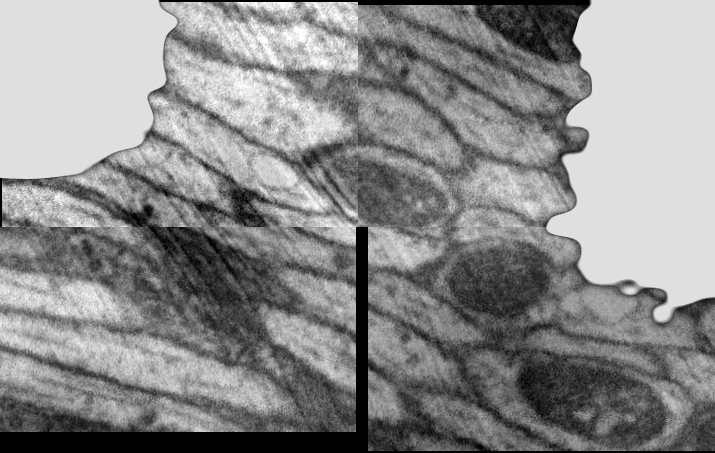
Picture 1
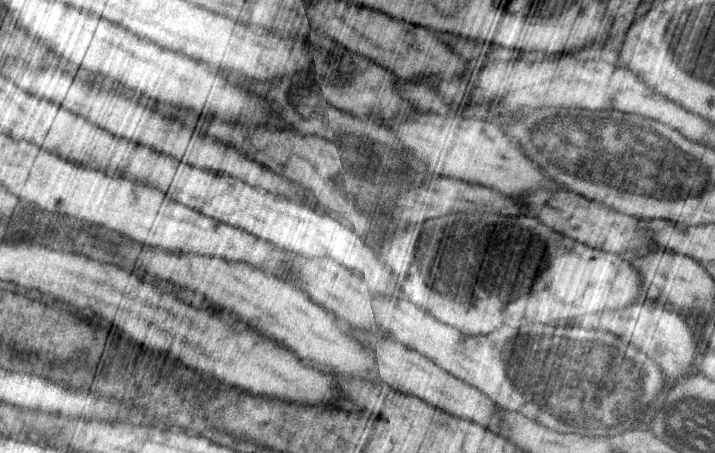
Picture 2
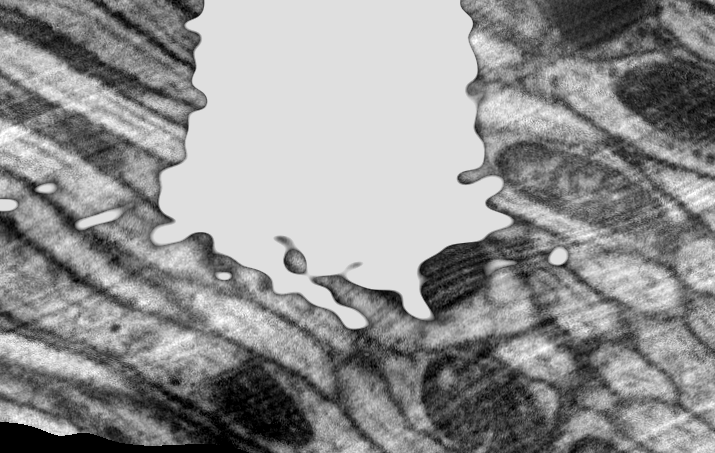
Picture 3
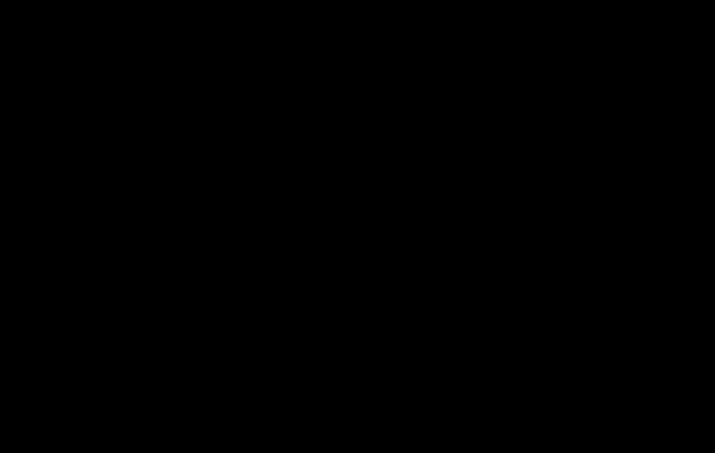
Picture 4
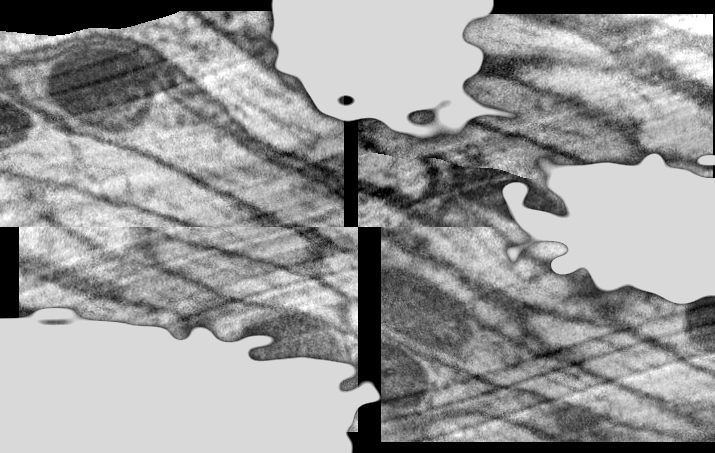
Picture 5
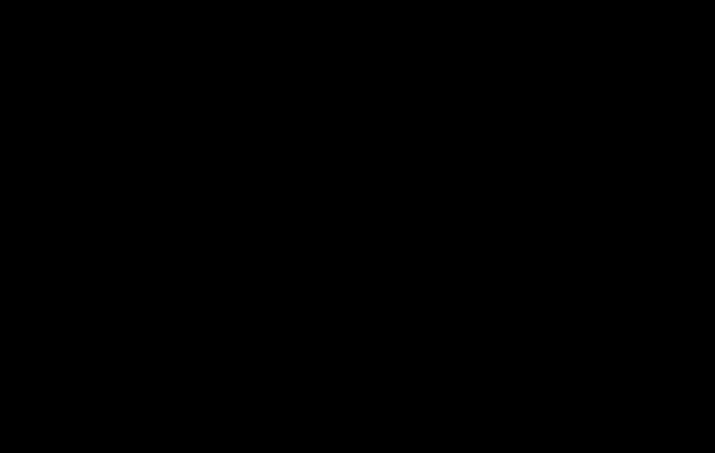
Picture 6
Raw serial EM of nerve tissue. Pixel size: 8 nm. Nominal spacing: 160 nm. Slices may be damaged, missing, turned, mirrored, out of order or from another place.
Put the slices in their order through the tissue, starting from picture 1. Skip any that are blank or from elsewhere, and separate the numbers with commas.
1, 2, 3, 5

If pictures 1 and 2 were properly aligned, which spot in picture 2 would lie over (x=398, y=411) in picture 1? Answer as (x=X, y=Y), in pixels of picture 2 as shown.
(x=403, y=399)

